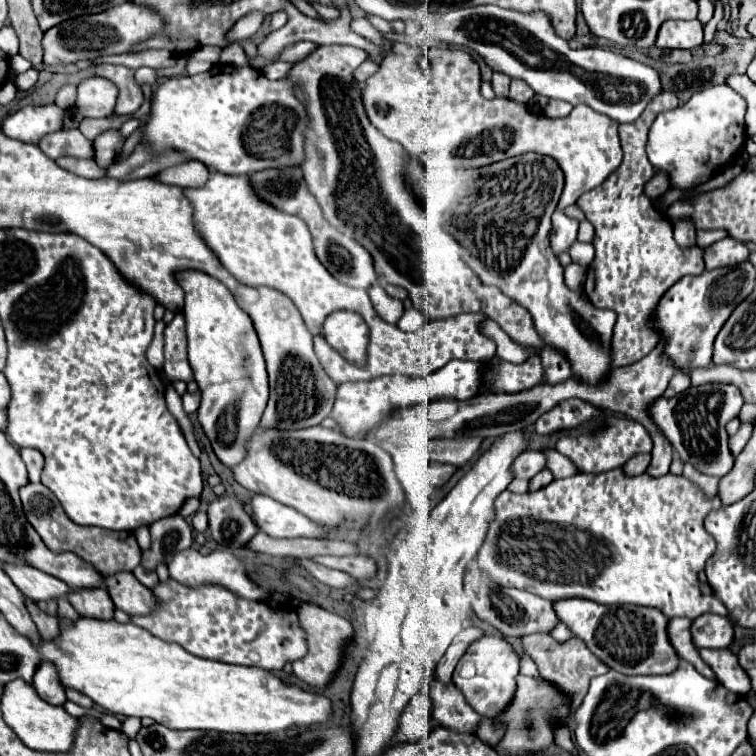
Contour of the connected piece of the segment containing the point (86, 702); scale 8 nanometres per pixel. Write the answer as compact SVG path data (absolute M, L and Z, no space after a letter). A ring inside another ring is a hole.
M66 689L65 692L67 700L72 701L82 707L91 708L94 705L93 701L89 699L89 697L75 691L74 689Z

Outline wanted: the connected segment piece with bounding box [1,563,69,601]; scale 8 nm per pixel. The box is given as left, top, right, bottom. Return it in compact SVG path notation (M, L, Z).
M1 565L3 571L7 571L9 579L15 583L15 587L19 587L23 591L25 597L33 599L33 601L47 601L47 599L59 599L65 597L69 593L67 583L63 583L61 579L47 575L35 567L19 567L19 565Z

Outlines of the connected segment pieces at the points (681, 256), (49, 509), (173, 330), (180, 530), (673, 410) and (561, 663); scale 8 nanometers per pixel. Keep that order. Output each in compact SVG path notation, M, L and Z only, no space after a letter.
M661 91L659 95L655 95L655 99L651 99L651 103L647 105L647 111L643 111L643 115L637 121L623 123L621 125L621 145L623 145L623 153L625 153L623 163L599 187L595 187L593 191L587 191L577 201L579 209L583 209L583 213L585 213L585 219L591 221L591 225L595 227L595 239L593 239L595 257L587 268L584 293L595 307L613 309L617 313L617 323L613 327L613 339L611 339L611 343L613 343L611 345L611 351L613 351L611 365L613 367L625 367L625 365L637 363L653 347L656 347L659 339L657 339L657 333L651 327L647 327L647 317L657 307L657 301L681 277L693 275L693 273L703 273L703 269L705 269L703 249L701 247L681 249L673 239L671 223L663 217L663 213L659 213L653 207L653 201L643 193L643 185L655 175L655 171L653 171L653 167L651 167L651 163L647 161L647 155L645 155L647 131L661 111L675 109L677 105L679 105L679 101L673 93Z
M41 483L25 485L21 489L21 501L27 521L33 525L33 529L39 533L39 537L51 551L55 553L71 551L79 559L93 565L93 569L97 569L105 577L113 575L115 571L133 571L139 565L141 549L137 545L135 531L107 531L99 527L83 527L73 523L71 519L67 519L59 499L55 499L55 495L51 495L51 491Z
M181 313L165 327L165 365L163 371L171 381L193 379L189 361L187 361L187 337L185 337L185 319Z
M179 513L151 523L149 533L151 549L143 553L141 565L151 571L155 571L157 563L169 563L179 551L193 545L193 529Z
M705 383L699 387L689 387L681 395L673 399L657 399L649 409L655 425L665 433L671 441L673 449L679 453L681 461L691 463L705 475L725 477L733 467L733 455L727 447L727 431L725 425L729 419L737 417L743 407L741 391L731 383Z
M525 635L523 647L531 655L531 659L537 663L541 677L547 679L549 683L555 683L555 687L559 687L559 691L561 689L567 691L567 695L571 695L571 699L575 699L575 707L581 705L581 701L587 693L589 681L593 677L609 671L609 667L597 655L593 655L579 637L571 637L567 643L557 643L551 635Z

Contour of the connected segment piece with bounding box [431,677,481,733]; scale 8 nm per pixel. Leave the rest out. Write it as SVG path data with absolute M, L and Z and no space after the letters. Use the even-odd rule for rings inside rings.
M435 677L431 679L431 697L435 703L435 719L453 731L473 733L481 715L465 701L463 693L453 685L443 685Z

